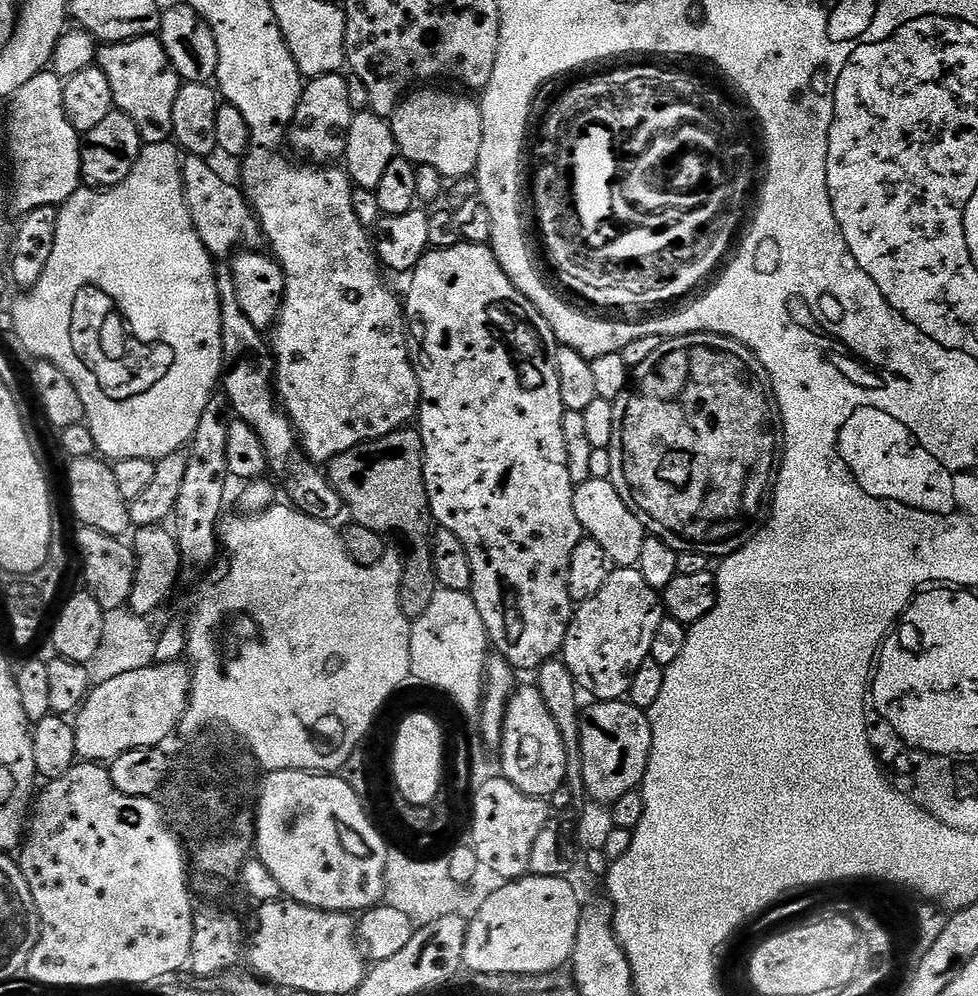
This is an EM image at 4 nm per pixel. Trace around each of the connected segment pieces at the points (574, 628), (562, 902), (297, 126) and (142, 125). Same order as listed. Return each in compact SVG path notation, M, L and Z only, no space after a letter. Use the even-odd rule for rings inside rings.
M613 567L608 573L606 582L602 585L602 590L598 590L594 598L582 602L573 611L572 621L566 630L562 661L575 680L579 691L584 694L589 692L597 701L627 697L630 682L638 666L642 666L642 662L649 659L650 642L654 642L654 634L658 634L658 626L665 618L661 593L642 578L639 567Z
M534 875L523 876L520 880L509 880L499 885L497 892L492 892L480 904L480 909L476 912L473 920L467 921L468 933L466 934L466 944L464 946L464 963L463 967L468 972L481 972L482 974L490 974L491 976L514 976L523 978L525 976L539 976L541 974L552 974L569 963L572 959L572 951L575 946L575 936L578 934L579 922L582 911L582 903L576 897L576 892L572 889L571 879L565 877L540 877Z
M340 74L318 76L305 83L300 105L288 129L287 143L297 152L297 157L307 158L316 166L332 166L343 161L346 138L350 134L350 122L354 115L347 85L347 79Z
M143 36L121 44L106 44L99 49L98 67L110 82L112 102L117 112L124 112L138 126L138 134L144 144L167 144L173 139L174 98L178 98L181 78L174 70L162 42L156 36Z

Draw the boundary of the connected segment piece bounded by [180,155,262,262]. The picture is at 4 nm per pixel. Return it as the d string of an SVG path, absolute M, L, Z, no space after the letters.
M185 155L180 173L186 206L190 210L190 222L194 222L198 238L202 238L202 246L206 246L206 250L217 261L224 262L241 246L248 250L255 249L259 245L256 243L261 243L262 233L260 221L249 206L243 191L235 183L232 185L230 181L223 180L208 163L205 157Z

